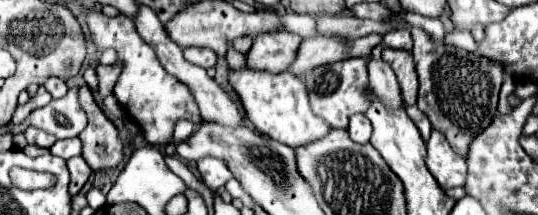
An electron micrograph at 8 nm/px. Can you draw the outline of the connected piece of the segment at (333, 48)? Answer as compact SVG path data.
M367 34L363 38L357 38L355 42L349 42L349 44L341 44L331 38L323 38L323 36L309 38L309 40L301 42L295 62L287 68L287 72L303 78L305 74L313 72L319 66L327 66L327 64L339 62L339 60L349 60L355 56L367 58L371 54L373 46L377 46L379 42L381 42L379 34Z

